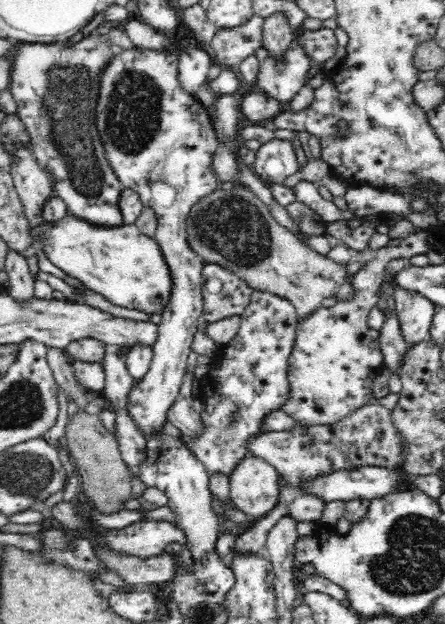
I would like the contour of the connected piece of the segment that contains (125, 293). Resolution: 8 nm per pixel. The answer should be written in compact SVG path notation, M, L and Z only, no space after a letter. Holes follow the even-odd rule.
M67 216L65 217L65 219L62 219L60 222L57 223L51 223L52 226L48 229L48 232L46 233L46 246L44 247L44 252L47 256L47 258L49 258L49 260L56 265L57 267L59 267L59 269L62 269L63 271L65 271L65 273L68 273L68 275L70 275L71 277L76 277L77 279L79 279L79 281L82 281L82 283L84 283L84 285L86 285L86 287L90 287L93 291L96 291L97 293L100 293L105 299L107 299L107 301L109 301L109 303L113 303L113 305L119 305L119 307L127 307L127 309L135 309L135 311L141 311L141 313L147 313L147 315L153 315L153 313L155 313L157 311L157 308L161 309L161 314L162 314L162 309L164 309L166 307L166 305L168 304L168 301L171 299L172 296L172 291L174 288L174 277L170 268L170 265L167 264L167 258L165 258L165 254L163 254L163 249L161 249L161 246L158 244L158 241L154 238L154 237L149 237L147 234L141 233L141 230L136 226L136 224L133 225L129 225L129 224L125 224L122 225L121 227L118 228L113 228L113 229L107 229L107 228L97 228L97 227L91 227L91 224L88 224L87 222L78 220L77 218L75 218L75 216ZM152 296L158 296L160 298L162 298L162 301L159 305L155 305L153 306L152 303L150 302L150 299Z

